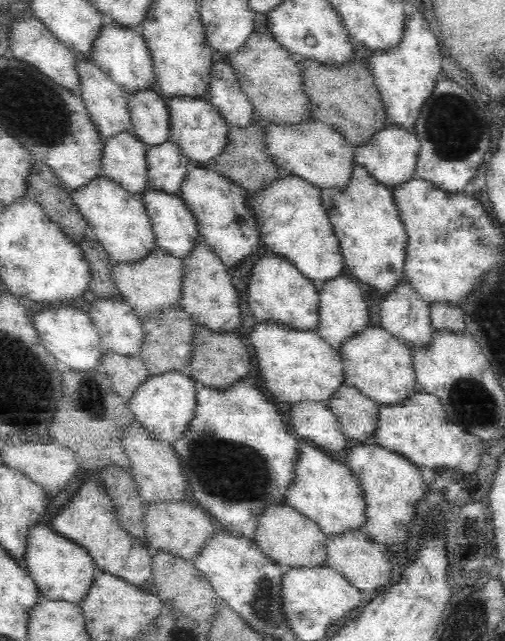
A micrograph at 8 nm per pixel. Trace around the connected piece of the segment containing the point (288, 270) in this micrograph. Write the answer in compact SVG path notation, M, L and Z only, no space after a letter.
M280 255L260 256L248 276L248 306L258 322L284 322L295 330L318 328L318 292L314 282Z

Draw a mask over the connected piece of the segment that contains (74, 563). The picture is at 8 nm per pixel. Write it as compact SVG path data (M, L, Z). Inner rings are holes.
M38 521L28 527L22 565L27 568L29 576L36 583L40 596L74 603L86 594L97 571L86 547L63 537L44 521Z

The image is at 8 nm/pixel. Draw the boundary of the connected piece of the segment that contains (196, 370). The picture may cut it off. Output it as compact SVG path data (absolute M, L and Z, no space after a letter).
M194 324L191 336L191 359L185 373L204 386L227 387L236 380L248 377L252 367L249 350L237 332L216 331Z

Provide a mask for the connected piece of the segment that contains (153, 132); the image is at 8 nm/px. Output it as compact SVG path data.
M155 88L125 92L129 112L129 132L146 145L169 140L168 109Z

